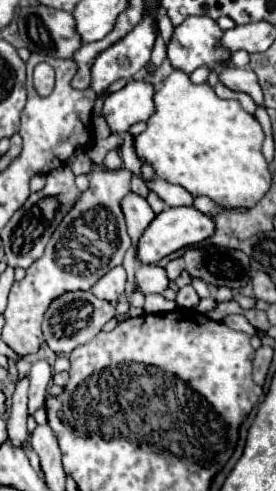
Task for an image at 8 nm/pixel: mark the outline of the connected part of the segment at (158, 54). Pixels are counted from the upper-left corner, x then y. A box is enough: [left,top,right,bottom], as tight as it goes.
[150,25,166,69]

